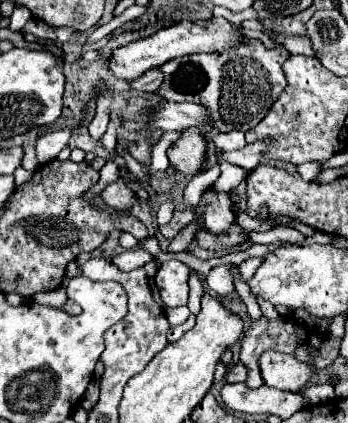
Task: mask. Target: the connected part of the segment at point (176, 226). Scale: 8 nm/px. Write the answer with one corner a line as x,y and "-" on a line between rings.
176,208
174,218
166,226
160,226
160,232
162,232
162,236
172,240
192,220
194,220
194,208

